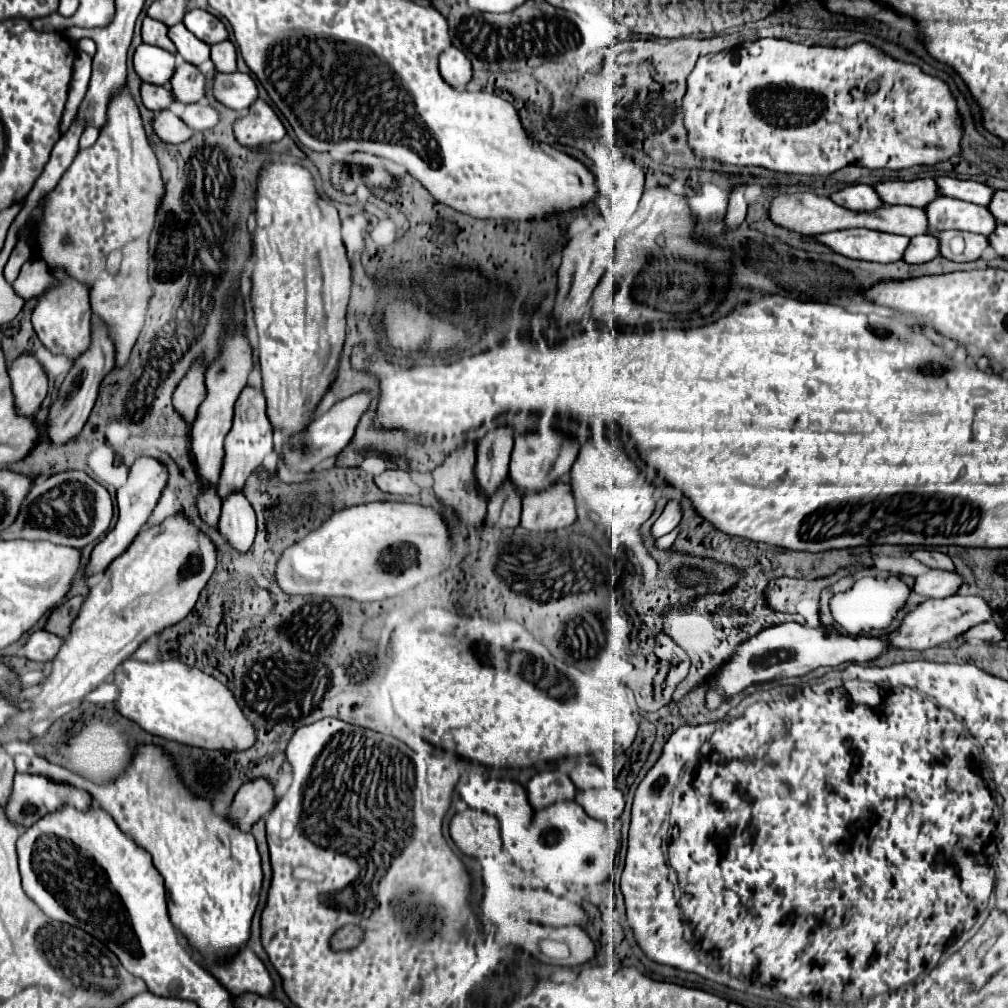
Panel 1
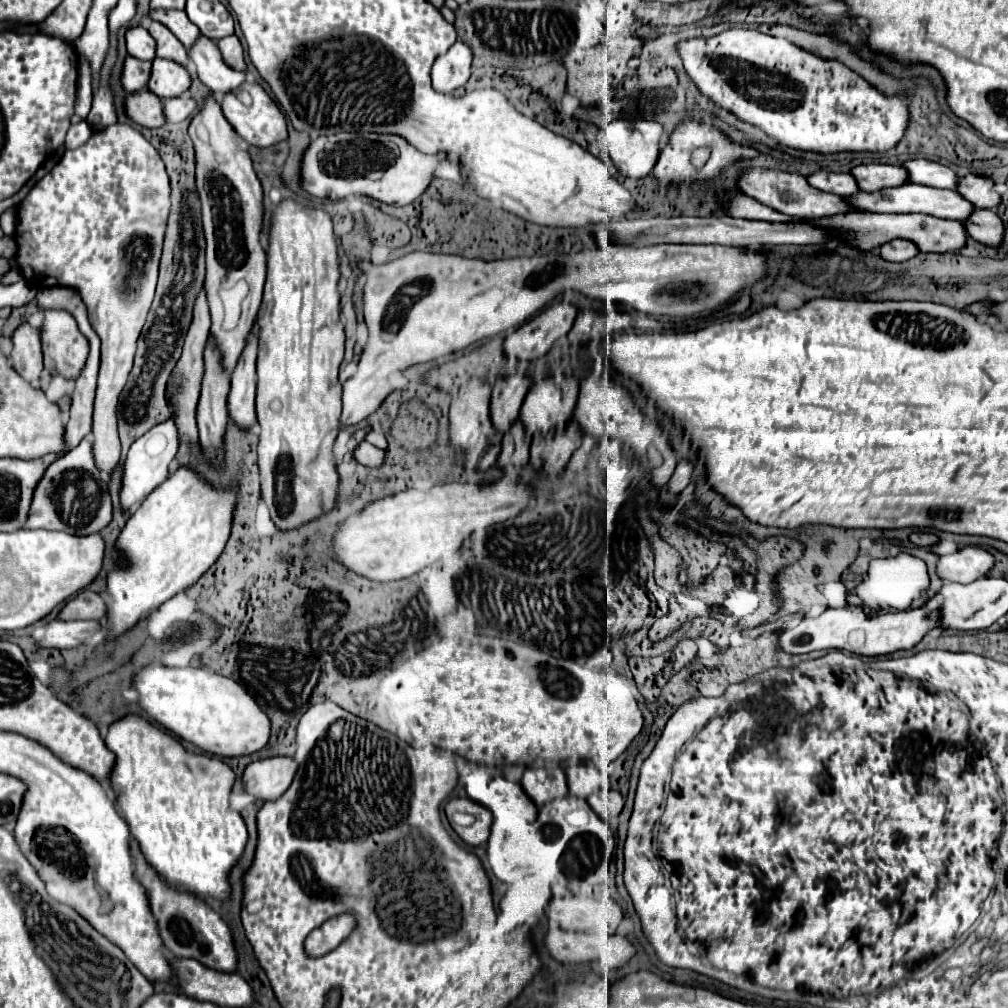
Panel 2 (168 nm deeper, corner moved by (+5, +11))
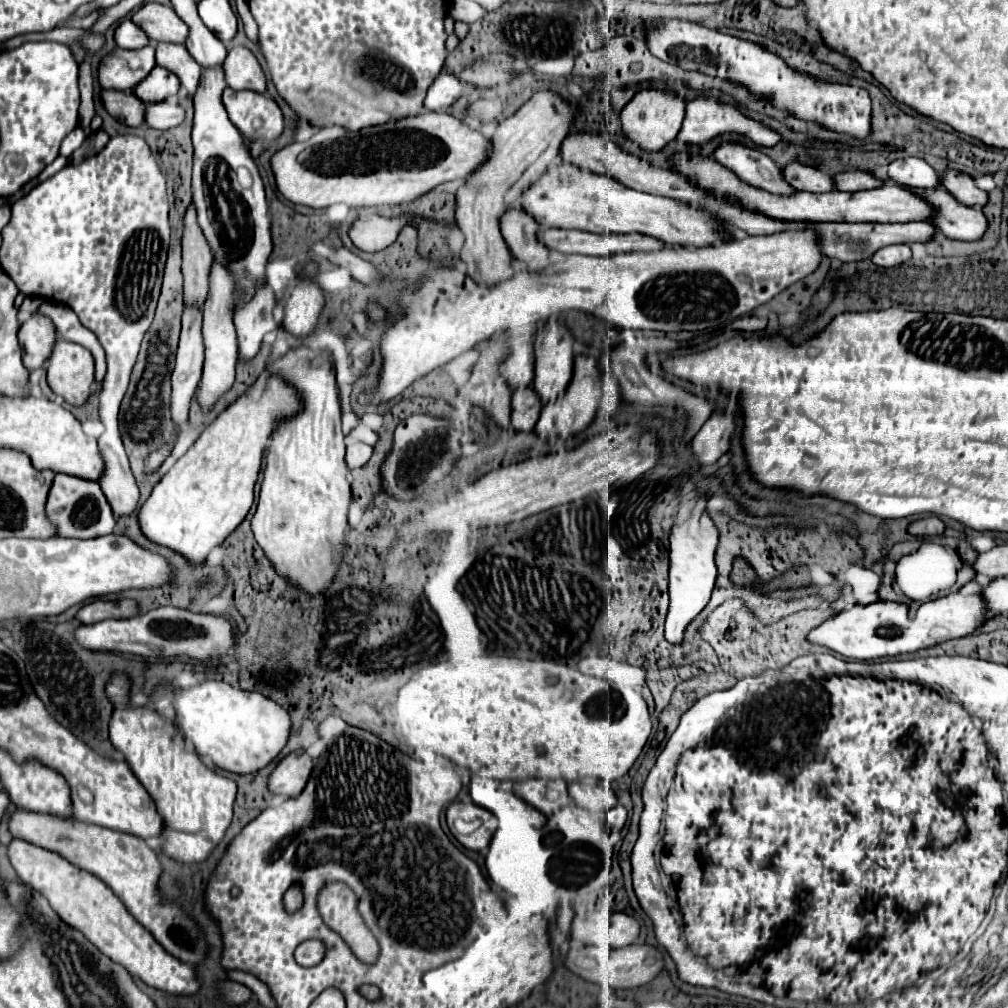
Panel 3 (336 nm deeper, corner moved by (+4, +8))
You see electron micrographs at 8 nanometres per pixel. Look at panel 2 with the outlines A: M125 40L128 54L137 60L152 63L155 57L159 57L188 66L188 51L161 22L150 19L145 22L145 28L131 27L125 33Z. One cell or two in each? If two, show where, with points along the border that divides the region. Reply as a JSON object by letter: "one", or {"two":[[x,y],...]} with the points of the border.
{"A":{"two":[[145,27],[154,40],[156,56]]}}

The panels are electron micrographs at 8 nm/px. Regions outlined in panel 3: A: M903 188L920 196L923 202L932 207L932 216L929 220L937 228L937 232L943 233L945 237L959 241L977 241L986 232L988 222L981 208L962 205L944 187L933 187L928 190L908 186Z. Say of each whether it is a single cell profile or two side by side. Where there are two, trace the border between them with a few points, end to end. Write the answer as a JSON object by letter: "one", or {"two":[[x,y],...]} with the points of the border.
{"A":"one"}

